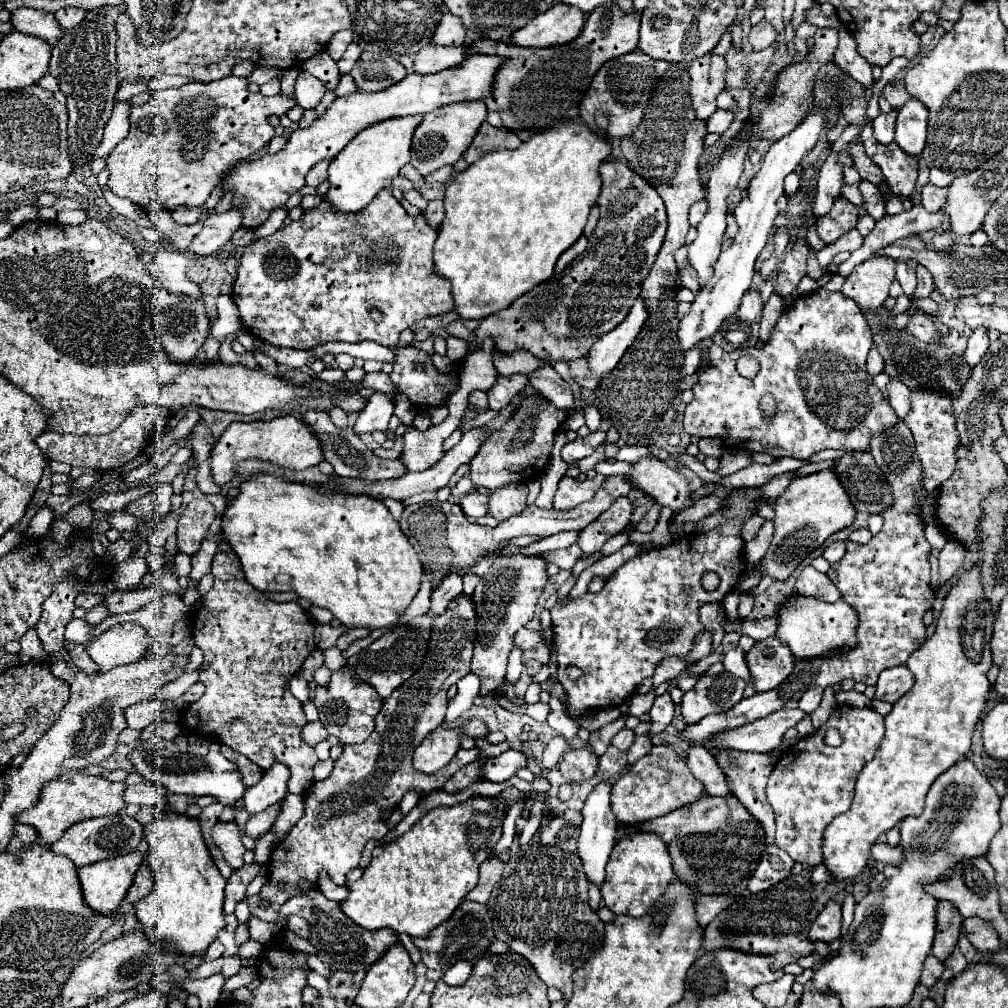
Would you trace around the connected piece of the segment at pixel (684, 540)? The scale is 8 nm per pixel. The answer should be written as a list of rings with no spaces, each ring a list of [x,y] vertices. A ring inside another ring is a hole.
[[[739,489],[731,495],[727,505],[723,507],[723,513],[727,517],[727,523],[721,527],[709,531],[709,533],[689,533],[681,537],[681,541],[675,541],[667,547],[653,547],[647,553],[639,553],[637,557],[629,559],[621,569],[617,569],[605,583],[605,587],[599,593],[585,593],[579,599],[567,601],[565,605],[555,605],[551,609],[553,617],[553,633],[557,639],[557,653],[559,653],[559,671],[557,677],[567,693],[567,713],[573,721],[581,719],[589,709],[607,709],[607,707],[619,707],[623,701],[627,701],[635,689],[641,685],[643,679],[653,677],[657,665],[671,655],[687,655],[691,651],[691,643],[697,633],[703,631],[699,623],[699,607],[703,603],[719,603],[723,597],[731,591],[731,587],[741,577],[741,571],[745,567],[745,559],[741,553],[743,539],[739,537],[739,525],[741,519],[755,513],[757,503],[767,501],[773,505],[773,499],[761,497],[755,489]],[[715,571],[721,579],[719,587],[715,591],[705,591],[701,585],[703,573]],[[685,587],[693,589],[691,601],[683,601],[679,595]],[[567,665],[577,665],[583,675],[577,681],[571,681],[565,675]]]

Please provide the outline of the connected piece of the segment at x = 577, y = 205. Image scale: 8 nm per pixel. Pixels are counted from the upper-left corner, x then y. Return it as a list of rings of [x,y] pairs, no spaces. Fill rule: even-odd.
[[[561,123],[533,135],[515,151],[487,153],[451,179],[443,199],[445,219],[437,229],[433,271],[451,283],[455,311],[461,319],[493,315],[553,275],[559,255],[583,235],[591,205],[601,189],[599,165],[609,153],[611,145],[603,133],[593,133],[579,123]]]

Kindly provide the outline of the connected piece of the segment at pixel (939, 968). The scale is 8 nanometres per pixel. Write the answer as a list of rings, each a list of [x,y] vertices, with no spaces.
[[[929,955],[923,963],[923,971],[921,971],[921,985],[925,987],[933,987],[937,983],[937,979],[941,977],[943,973],[943,963],[935,957],[935,955]]]

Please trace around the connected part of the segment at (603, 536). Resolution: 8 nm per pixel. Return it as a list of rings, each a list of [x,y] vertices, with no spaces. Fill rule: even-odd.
[[[621,497],[621,501],[613,505],[613,509],[607,509],[605,513],[601,513],[601,517],[597,517],[589,527],[585,527],[579,533],[579,539],[577,539],[579,549],[585,555],[601,551],[601,547],[609,537],[621,533],[629,525],[631,515],[633,515],[633,503],[627,497]]]

